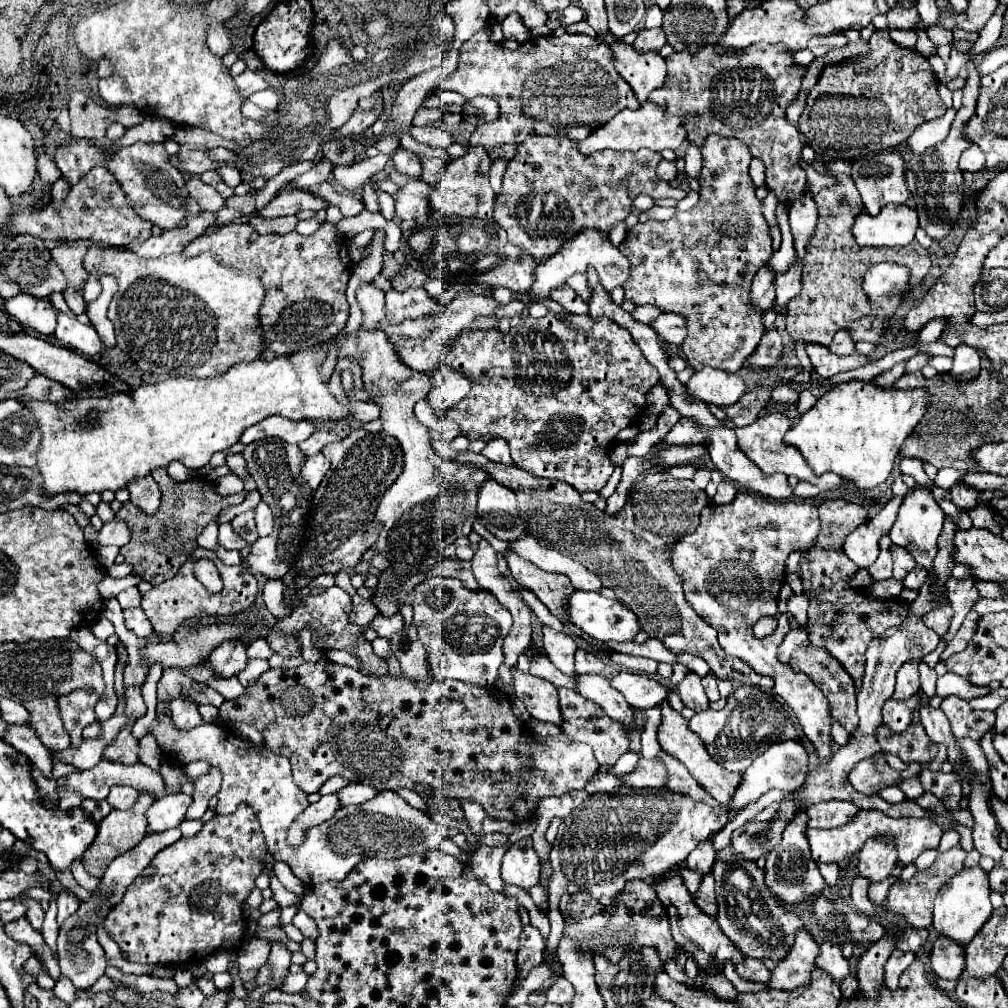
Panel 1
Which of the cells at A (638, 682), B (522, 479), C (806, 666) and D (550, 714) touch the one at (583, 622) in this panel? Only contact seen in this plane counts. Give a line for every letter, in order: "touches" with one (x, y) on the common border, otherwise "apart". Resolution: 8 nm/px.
A: apart
B: touches (632, 609)
C: apart
D: apart

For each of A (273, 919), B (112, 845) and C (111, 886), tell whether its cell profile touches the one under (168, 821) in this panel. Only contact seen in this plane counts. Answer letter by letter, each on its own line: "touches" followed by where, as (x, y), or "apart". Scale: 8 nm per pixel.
A: apart
B: touches (146, 816)
C: touches (162, 830)

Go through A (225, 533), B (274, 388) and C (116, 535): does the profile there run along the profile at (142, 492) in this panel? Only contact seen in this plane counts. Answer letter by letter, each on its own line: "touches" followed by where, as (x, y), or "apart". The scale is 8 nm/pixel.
A: apart
B: touches (138, 477)
C: apart

